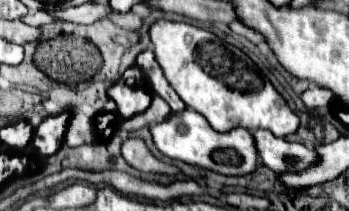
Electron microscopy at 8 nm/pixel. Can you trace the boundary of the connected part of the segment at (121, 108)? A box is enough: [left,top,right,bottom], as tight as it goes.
[108,68,152,118]

